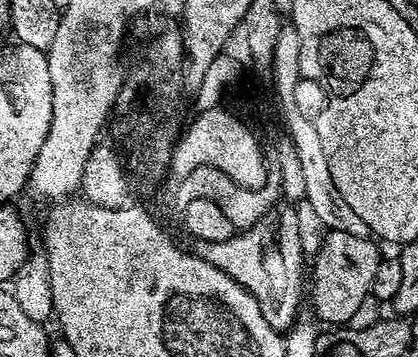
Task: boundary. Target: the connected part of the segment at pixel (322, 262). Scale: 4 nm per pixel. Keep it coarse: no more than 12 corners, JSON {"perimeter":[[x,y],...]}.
{"perimeter":[[334,227],[313,258],[313,316],[345,326],[380,260],[370,237]]}

